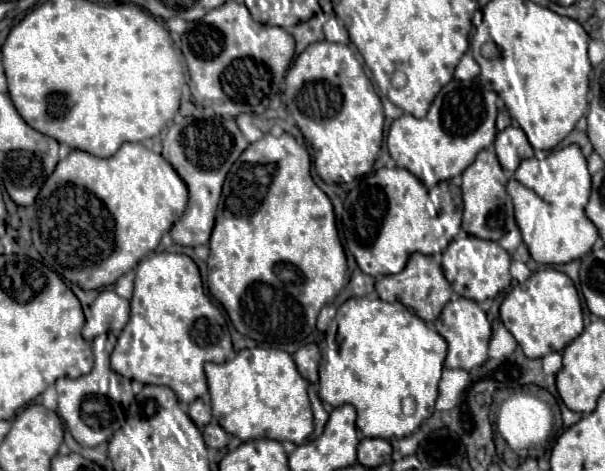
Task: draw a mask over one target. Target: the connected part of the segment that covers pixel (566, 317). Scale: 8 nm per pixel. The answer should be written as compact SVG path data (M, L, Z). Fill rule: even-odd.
M553 268L535 272L527 282L517 284L501 304L501 320L515 336L527 358L541 358L549 352L561 352L583 332L583 310L573 280Z

